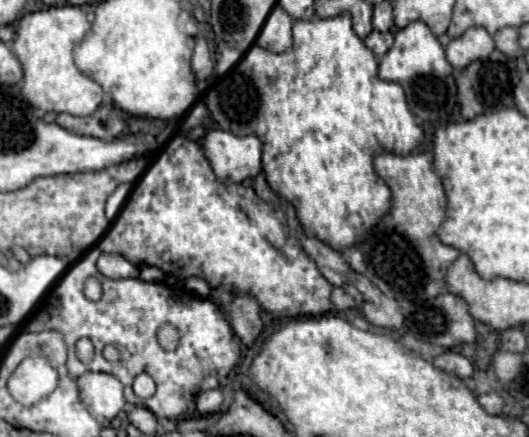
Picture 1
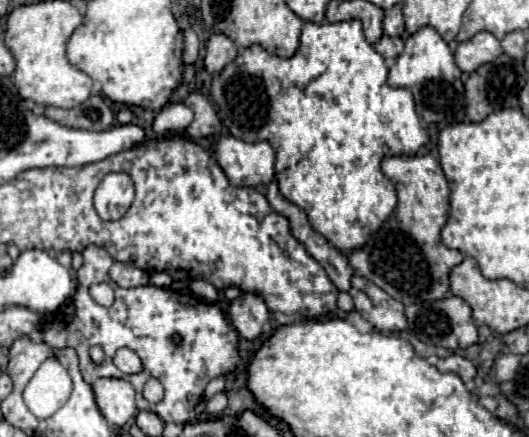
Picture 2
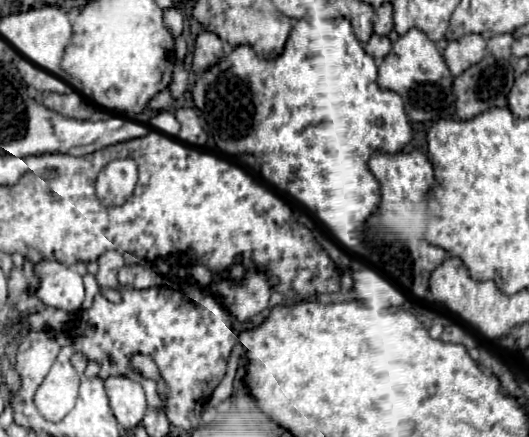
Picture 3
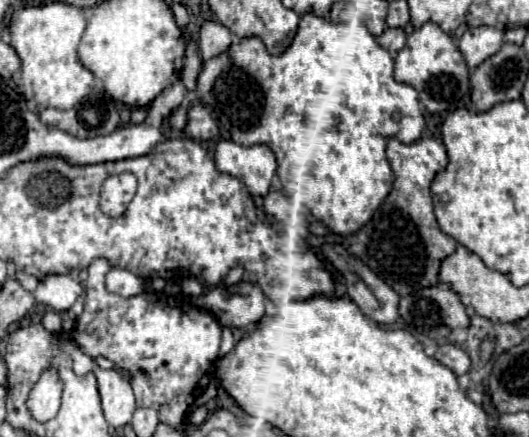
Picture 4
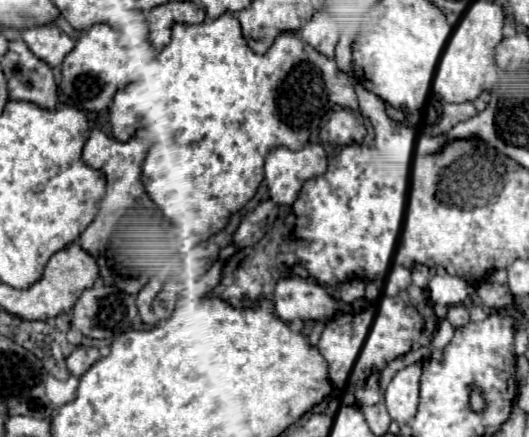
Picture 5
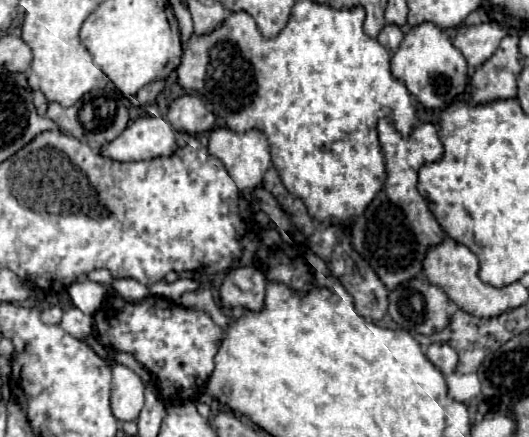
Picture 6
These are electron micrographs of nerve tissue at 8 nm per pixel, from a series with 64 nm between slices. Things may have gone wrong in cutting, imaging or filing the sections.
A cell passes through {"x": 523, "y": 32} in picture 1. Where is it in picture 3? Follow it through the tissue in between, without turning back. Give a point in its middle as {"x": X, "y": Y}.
{"x": 524, "y": 46}

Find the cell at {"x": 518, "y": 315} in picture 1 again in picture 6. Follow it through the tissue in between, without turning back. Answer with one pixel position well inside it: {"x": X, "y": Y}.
{"x": 452, "y": 266}

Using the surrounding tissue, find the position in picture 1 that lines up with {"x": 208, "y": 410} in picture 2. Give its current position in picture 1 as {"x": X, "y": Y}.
{"x": 201, "y": 406}

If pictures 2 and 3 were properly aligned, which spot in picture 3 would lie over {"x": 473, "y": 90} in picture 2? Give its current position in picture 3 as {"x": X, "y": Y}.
{"x": 460, "y": 92}

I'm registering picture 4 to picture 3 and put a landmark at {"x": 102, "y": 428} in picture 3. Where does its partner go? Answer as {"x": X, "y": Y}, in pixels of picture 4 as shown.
{"x": 91, "y": 430}

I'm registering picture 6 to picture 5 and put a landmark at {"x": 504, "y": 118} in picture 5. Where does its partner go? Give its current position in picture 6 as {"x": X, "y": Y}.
{"x": 20, "y": 122}

